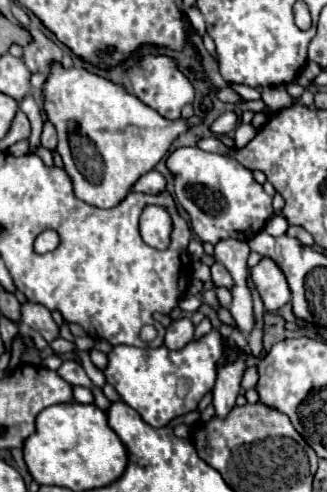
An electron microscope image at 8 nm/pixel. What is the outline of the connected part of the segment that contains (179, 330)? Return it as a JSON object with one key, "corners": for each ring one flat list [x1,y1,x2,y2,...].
{"corners":[[182,317,178,321,174,321,168,331,166,331,166,337,164,337,164,345,172,351,178,351,182,347,186,347,190,341,192,341,192,335,194,335,194,325,188,317]]}

